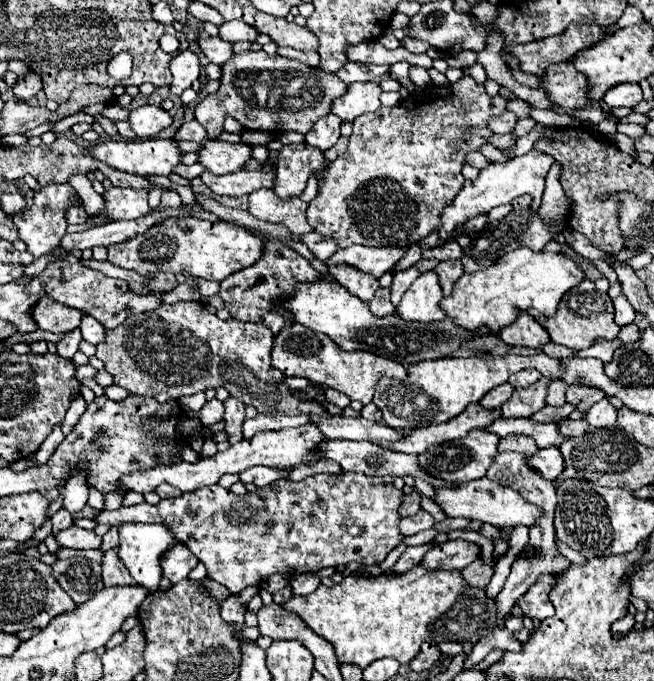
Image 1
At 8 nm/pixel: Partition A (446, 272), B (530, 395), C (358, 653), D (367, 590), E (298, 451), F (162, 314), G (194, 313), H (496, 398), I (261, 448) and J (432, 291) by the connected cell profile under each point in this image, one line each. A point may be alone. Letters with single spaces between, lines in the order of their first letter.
A
B
C D
E I
F G
H
J

